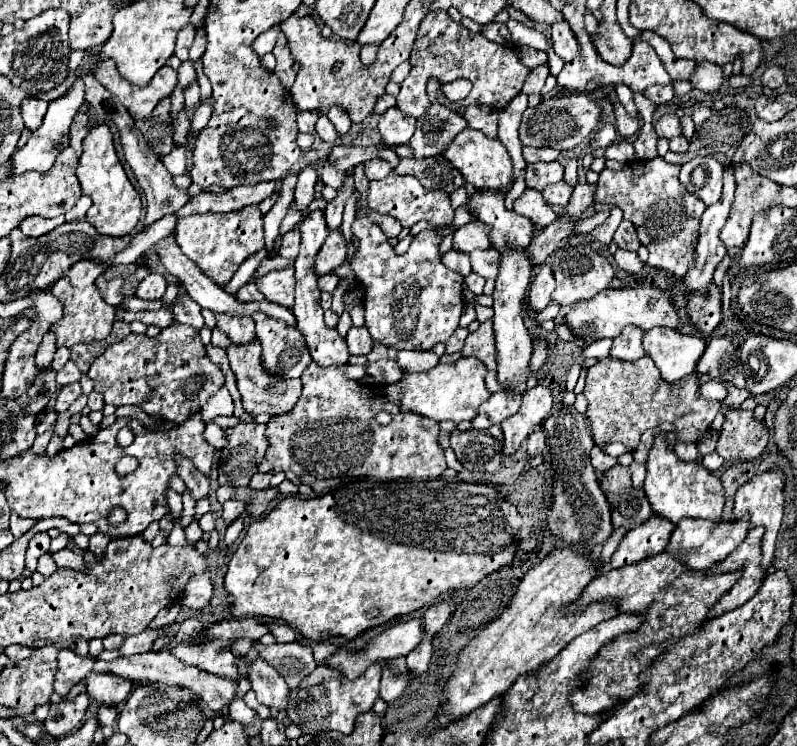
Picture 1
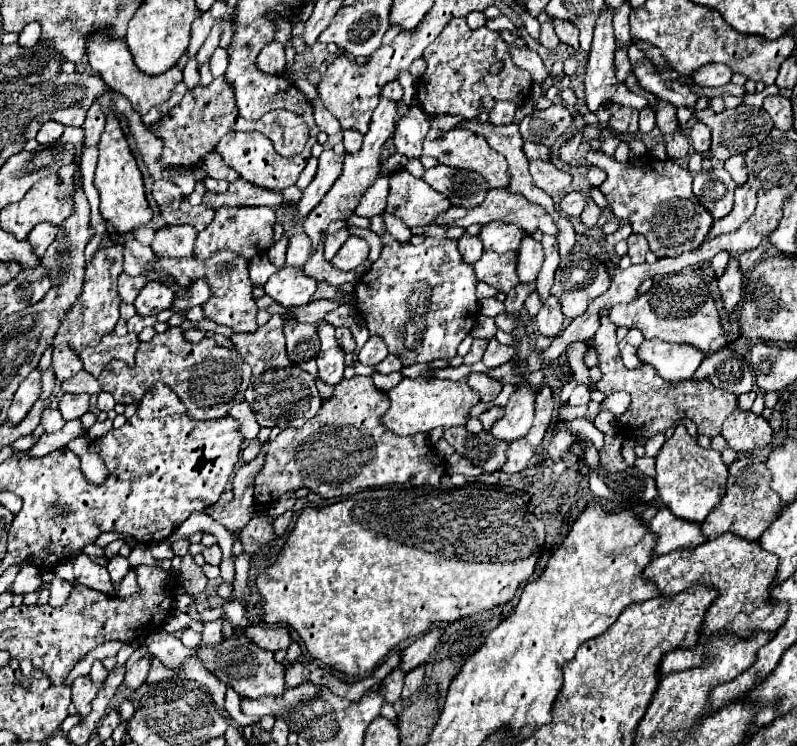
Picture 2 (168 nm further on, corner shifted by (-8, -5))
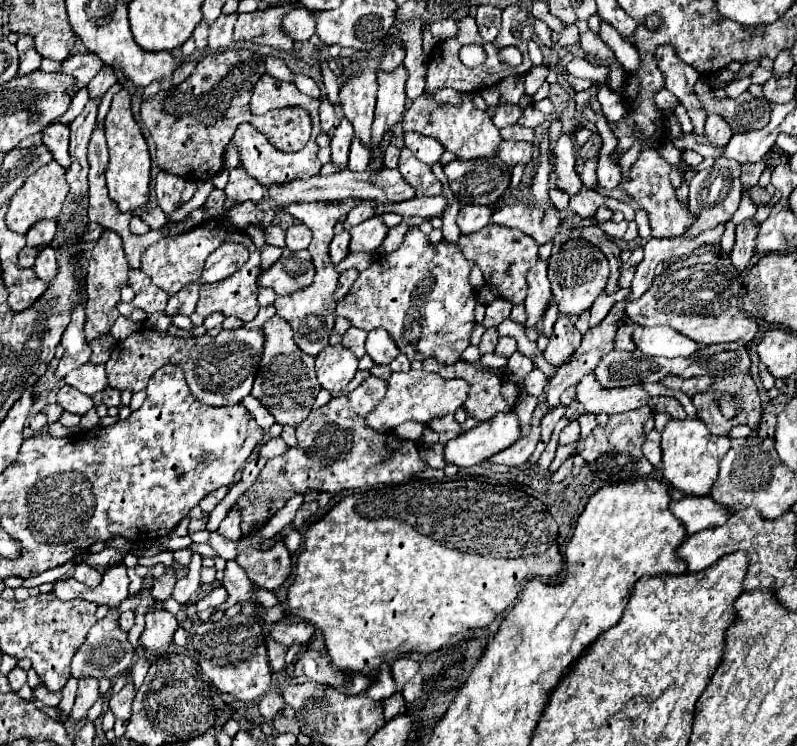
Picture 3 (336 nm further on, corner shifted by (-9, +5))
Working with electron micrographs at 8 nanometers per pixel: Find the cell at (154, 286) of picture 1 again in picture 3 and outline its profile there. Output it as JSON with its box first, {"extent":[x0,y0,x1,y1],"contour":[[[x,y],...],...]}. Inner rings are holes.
{"extent":[132,285,168,315],"contour":[[[148,285],[146,289],[136,293],[132,303],[134,303],[134,307],[140,307],[142,311],[146,311],[150,315],[154,311],[164,311],[164,307],[168,303],[168,293],[164,293],[164,289],[156,287],[156,285]]]}

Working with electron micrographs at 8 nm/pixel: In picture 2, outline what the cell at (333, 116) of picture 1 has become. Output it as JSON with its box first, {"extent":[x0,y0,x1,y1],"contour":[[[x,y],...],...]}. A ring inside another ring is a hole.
{"extent":[343,131,363,153],"contour":[[[343,131],[345,153],[355,153],[363,145],[363,135],[359,131]]]}

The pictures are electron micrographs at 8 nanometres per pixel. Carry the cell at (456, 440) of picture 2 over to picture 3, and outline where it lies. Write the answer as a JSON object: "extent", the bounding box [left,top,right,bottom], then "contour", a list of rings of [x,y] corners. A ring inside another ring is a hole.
{"extent":[428,413,462,433],"contour":[[[448,413],[448,415],[442,415],[442,417],[434,417],[430,423],[428,423],[434,431],[438,433],[446,433],[446,431],[454,431],[454,433],[462,433],[460,429],[460,423],[454,419],[454,413]]]}

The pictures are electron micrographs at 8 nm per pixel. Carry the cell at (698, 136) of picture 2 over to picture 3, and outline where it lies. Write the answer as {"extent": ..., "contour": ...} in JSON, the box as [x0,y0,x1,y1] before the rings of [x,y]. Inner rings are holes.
{"extent":[704,115,732,147],"contour":[[[708,115],[704,125],[704,139],[714,147],[724,147],[732,137],[732,129],[720,115]]]}

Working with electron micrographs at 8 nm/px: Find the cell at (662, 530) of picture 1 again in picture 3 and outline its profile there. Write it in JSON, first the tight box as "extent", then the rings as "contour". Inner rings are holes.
{"extent":[670,497,730,535],"contour":[[[684,497],[680,501],[670,501],[670,511],[676,519],[682,521],[686,535],[694,535],[710,527],[720,527],[730,517],[724,513],[724,509],[716,509],[710,497]]]}

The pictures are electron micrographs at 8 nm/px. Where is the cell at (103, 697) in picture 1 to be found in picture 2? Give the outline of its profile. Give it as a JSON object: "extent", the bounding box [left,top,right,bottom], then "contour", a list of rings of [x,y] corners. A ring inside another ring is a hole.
{"extent":[125,647,153,691],"contour":[[[137,647],[135,653],[129,657],[127,661],[127,675],[125,675],[125,685],[135,691],[139,689],[145,679],[147,679],[147,673],[149,673],[149,667],[151,667],[151,661],[153,661],[153,655],[149,653],[147,647]]]}

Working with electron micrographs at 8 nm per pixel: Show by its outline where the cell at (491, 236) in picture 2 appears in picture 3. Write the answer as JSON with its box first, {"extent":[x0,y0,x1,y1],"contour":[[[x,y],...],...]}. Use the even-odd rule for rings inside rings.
{"extent":[492,135,562,245],"contour":[[[544,135],[542,143],[540,143],[540,163],[534,175],[534,183],[532,183],[532,201],[530,203],[522,203],[522,205],[514,205],[514,207],[502,207],[498,211],[492,213],[492,221],[496,225],[502,227],[518,227],[522,233],[530,235],[538,245],[554,239],[554,235],[560,231],[562,221],[556,217],[556,211],[548,199],[548,173],[550,173],[550,163],[548,163],[548,135]]]}

